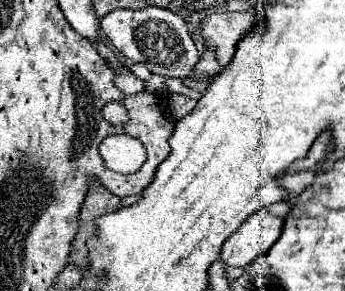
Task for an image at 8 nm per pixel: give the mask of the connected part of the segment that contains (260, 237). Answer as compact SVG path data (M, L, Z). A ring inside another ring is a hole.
M264 210L246 218L246 222L226 238L220 260L226 266L248 266L264 256L282 234L284 218Z

